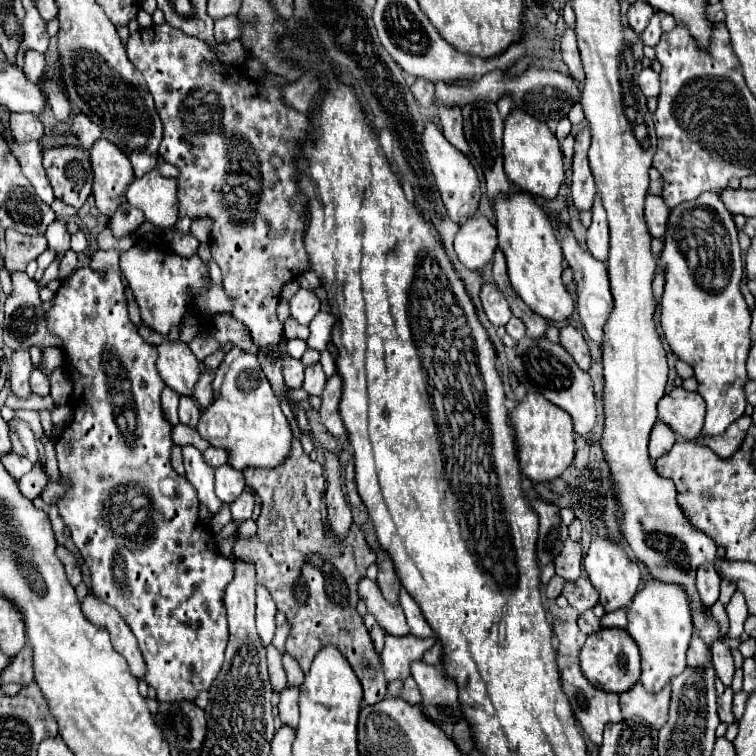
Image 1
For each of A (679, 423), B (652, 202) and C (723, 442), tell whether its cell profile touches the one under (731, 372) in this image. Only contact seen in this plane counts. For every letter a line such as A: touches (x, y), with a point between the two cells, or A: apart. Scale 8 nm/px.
A: touches (704, 412)
B: touches (667, 222)
C: touches (726, 428)

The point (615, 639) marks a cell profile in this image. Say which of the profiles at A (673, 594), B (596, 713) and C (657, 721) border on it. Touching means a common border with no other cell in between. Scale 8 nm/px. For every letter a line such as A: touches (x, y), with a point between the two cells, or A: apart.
A: touches (638, 651)
B: touches (592, 683)
C: touches (629, 688)

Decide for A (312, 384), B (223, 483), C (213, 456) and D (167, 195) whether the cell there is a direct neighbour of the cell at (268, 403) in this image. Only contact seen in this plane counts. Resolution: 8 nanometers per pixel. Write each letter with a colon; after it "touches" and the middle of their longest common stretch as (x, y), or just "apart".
A: apart
B: touches (234, 467)
C: touches (221, 449)
D: apart

